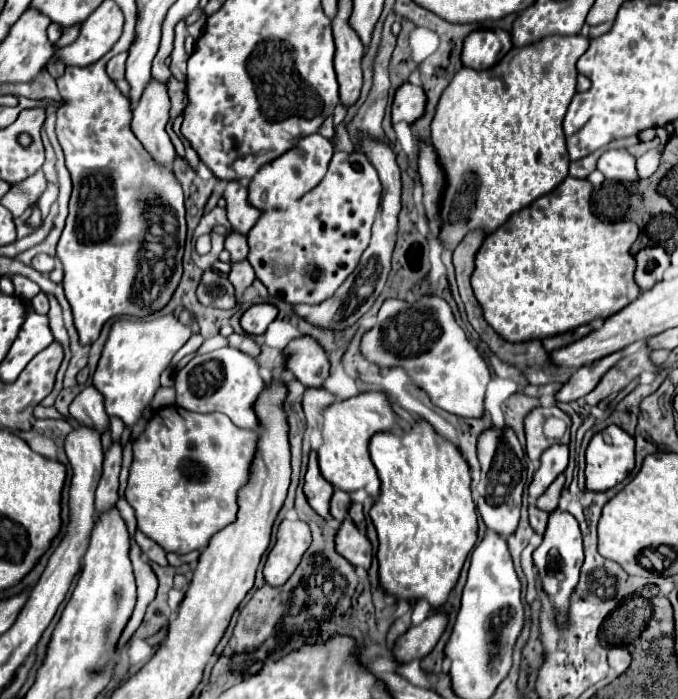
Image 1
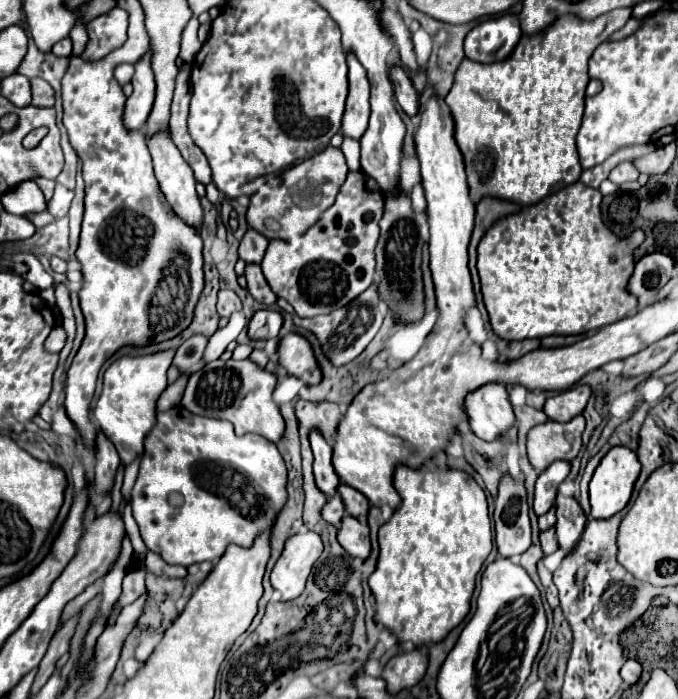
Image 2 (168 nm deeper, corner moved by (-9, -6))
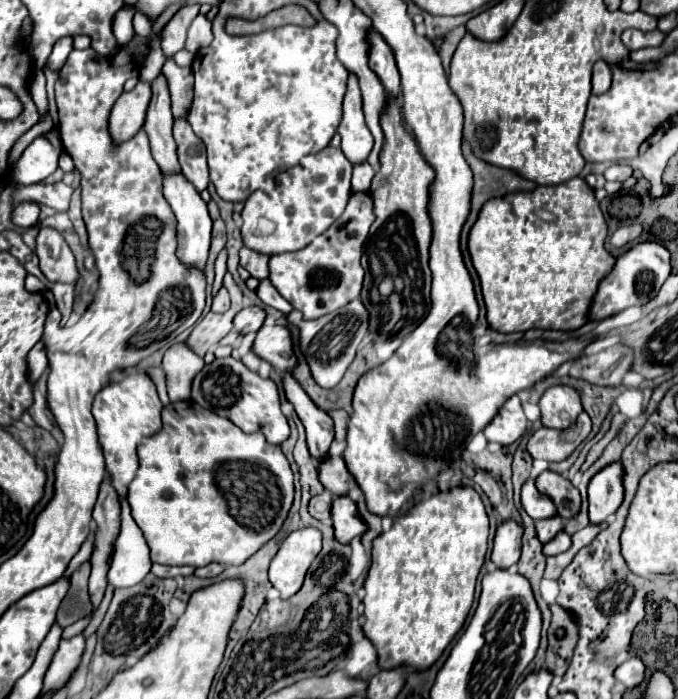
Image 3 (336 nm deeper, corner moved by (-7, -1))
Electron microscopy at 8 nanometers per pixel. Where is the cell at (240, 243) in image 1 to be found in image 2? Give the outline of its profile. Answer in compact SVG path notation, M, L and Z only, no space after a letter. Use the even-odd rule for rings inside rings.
M246 267L246 281L248 281L248 291L250 295L262 303L262 305L274 305L276 303L276 293L270 289L268 281L264 279L260 267Z

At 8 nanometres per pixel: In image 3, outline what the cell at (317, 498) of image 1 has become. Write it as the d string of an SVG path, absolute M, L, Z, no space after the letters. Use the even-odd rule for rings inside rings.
M288 374L284 378L284 388L286 388L288 400L294 404L294 410L306 428L310 456L316 462L324 460L328 456L330 444L334 440L334 426L332 426L330 416L324 410L314 406L314 402L306 396L306 392L292 378L292 374Z

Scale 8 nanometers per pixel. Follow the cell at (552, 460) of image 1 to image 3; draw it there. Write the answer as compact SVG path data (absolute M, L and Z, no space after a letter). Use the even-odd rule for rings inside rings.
M528 478L524 482L524 486L522 486L522 506L528 512L528 516L534 518L534 520L550 518L550 516L556 514L554 502L548 496L544 496L544 494L538 492L534 478Z

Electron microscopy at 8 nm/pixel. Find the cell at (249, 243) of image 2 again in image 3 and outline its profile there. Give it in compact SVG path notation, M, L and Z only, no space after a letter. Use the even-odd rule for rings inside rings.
M246 246L240 248L240 266L250 272L254 278L268 278L268 258L266 254L254 254L252 250L246 250Z

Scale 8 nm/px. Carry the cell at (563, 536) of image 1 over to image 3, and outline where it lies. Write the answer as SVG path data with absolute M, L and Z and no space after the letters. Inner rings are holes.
M542 472L538 478L536 478L536 486L542 494L550 496L556 510L558 510L558 516L562 518L572 518L580 512L580 506L582 506L582 500L580 500L580 492L572 486L570 480L566 480L564 476L556 474L556 472Z

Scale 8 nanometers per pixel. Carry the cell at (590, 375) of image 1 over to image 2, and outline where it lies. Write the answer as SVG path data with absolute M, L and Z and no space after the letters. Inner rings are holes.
M576 385L576 387L570 387L570 389L554 395L554 397L548 397L542 411L548 415L550 421L566 423L584 411L588 397L590 397L590 387Z

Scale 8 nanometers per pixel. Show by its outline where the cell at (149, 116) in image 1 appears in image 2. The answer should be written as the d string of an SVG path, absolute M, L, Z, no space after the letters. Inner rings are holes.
M160 135L160 139L148 139L148 149L152 153L154 159L154 171L156 171L156 179L160 183L160 189L168 201L168 205L172 207L172 211L190 227L196 227L200 231L202 219L204 219L204 211L196 193L196 181L192 179L192 169L188 167L188 163L184 163L182 155L176 151L176 145L172 143L172 139L168 139L168 135Z

